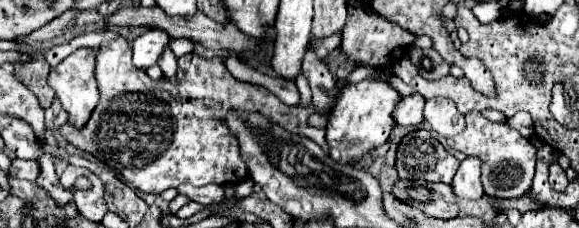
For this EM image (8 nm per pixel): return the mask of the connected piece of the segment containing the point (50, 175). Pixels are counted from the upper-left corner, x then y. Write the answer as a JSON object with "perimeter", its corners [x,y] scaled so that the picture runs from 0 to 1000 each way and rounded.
{"perimeter":[[[73,680],[66,697],[73,750],[69,750],[69,776],[62,785],[62,803],[93,873],[93,890],[100,899],[117,899],[124,890],[124,838],[121,829],[111,829],[97,776],[97,750],[93,750],[93,715],[90,715],[90,689],[86,680]]]}

